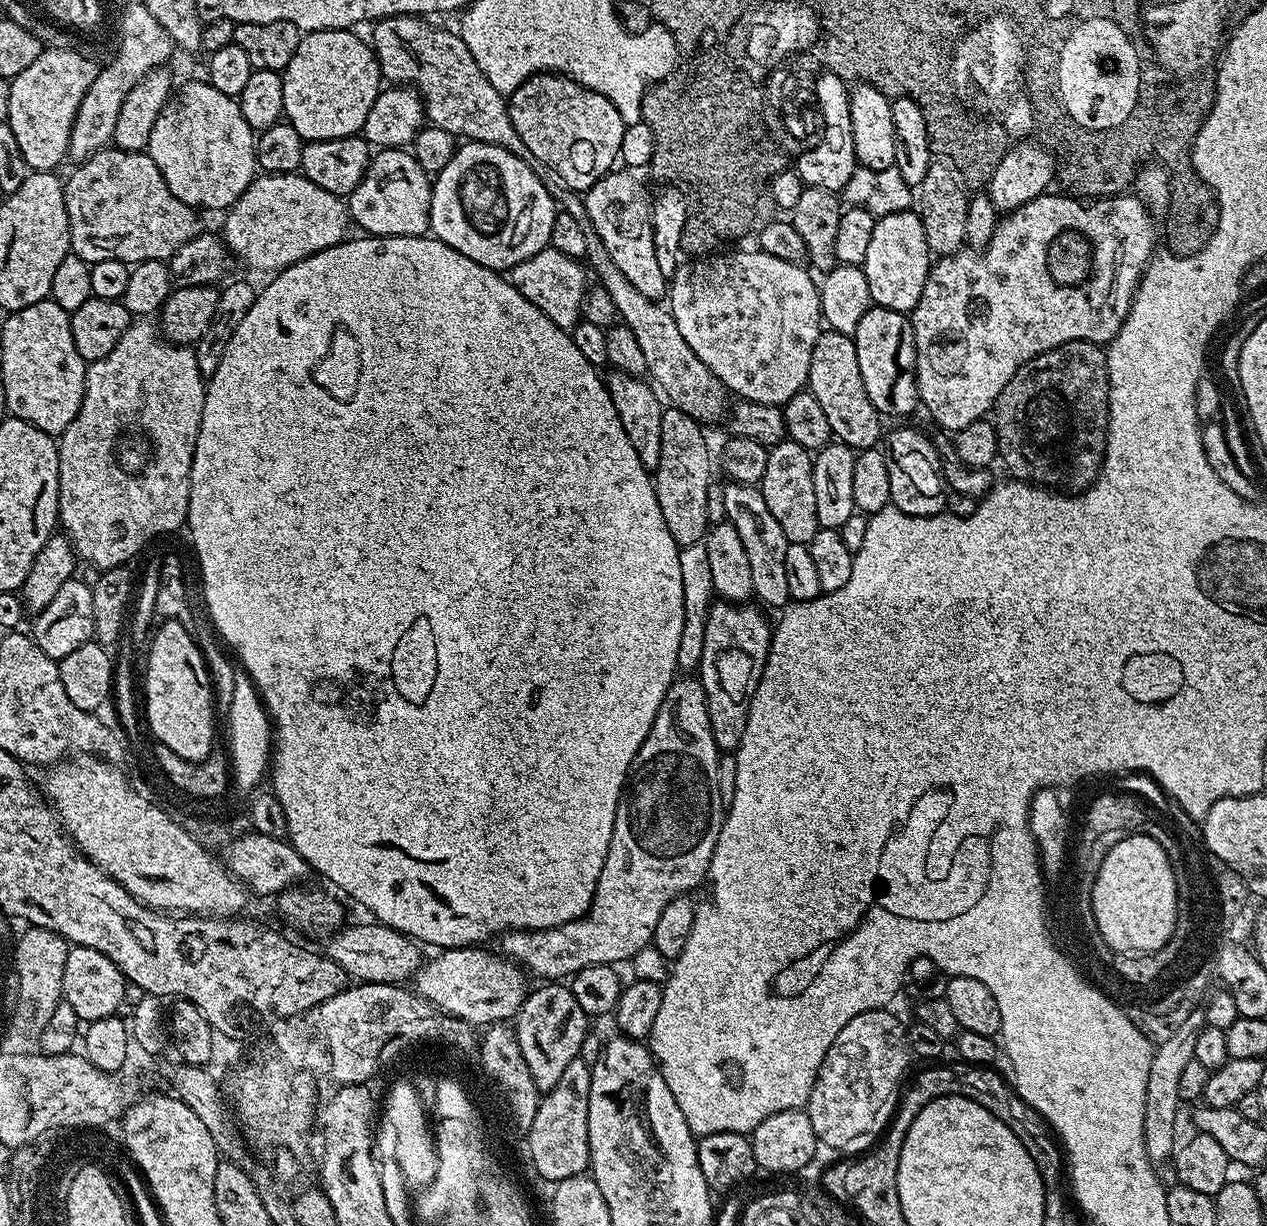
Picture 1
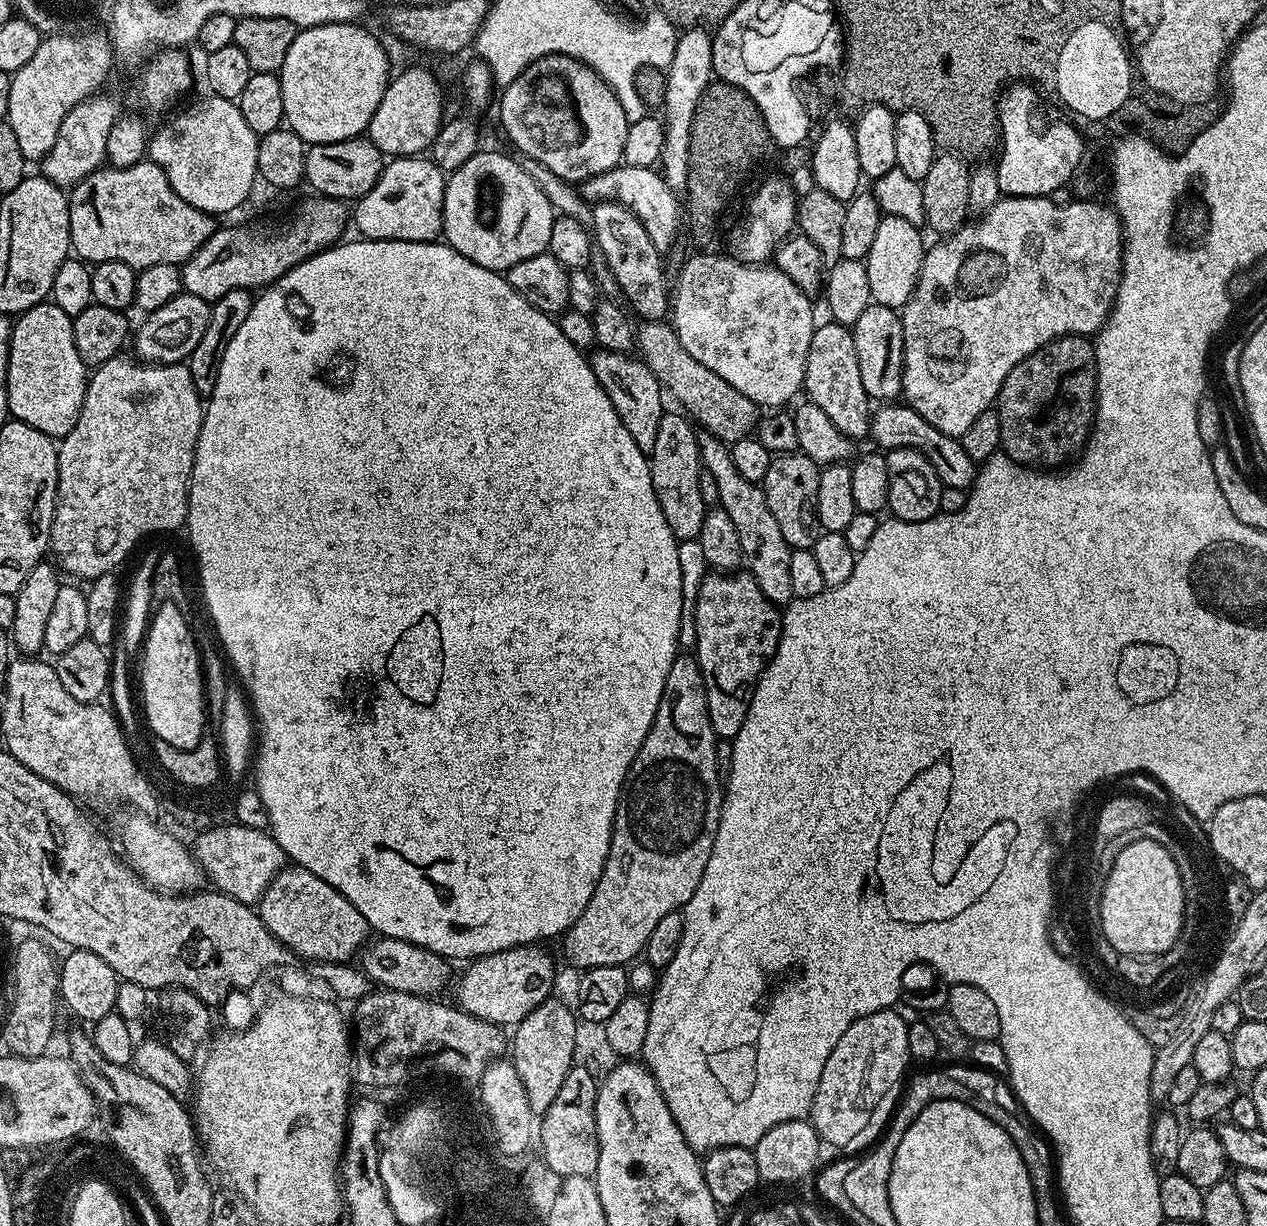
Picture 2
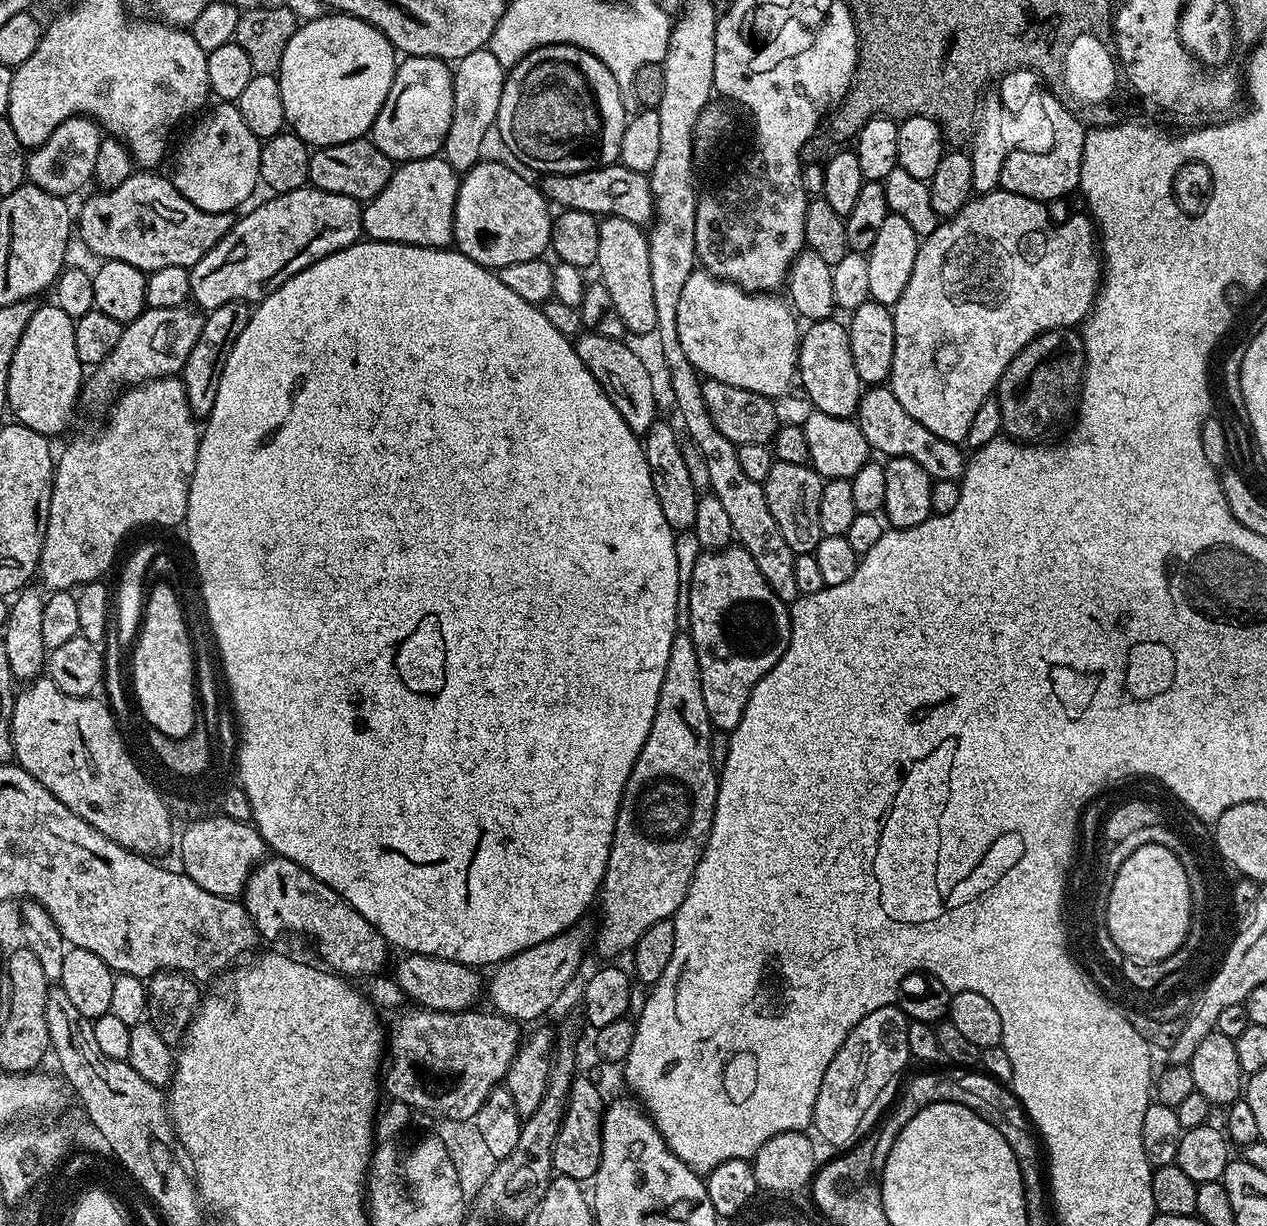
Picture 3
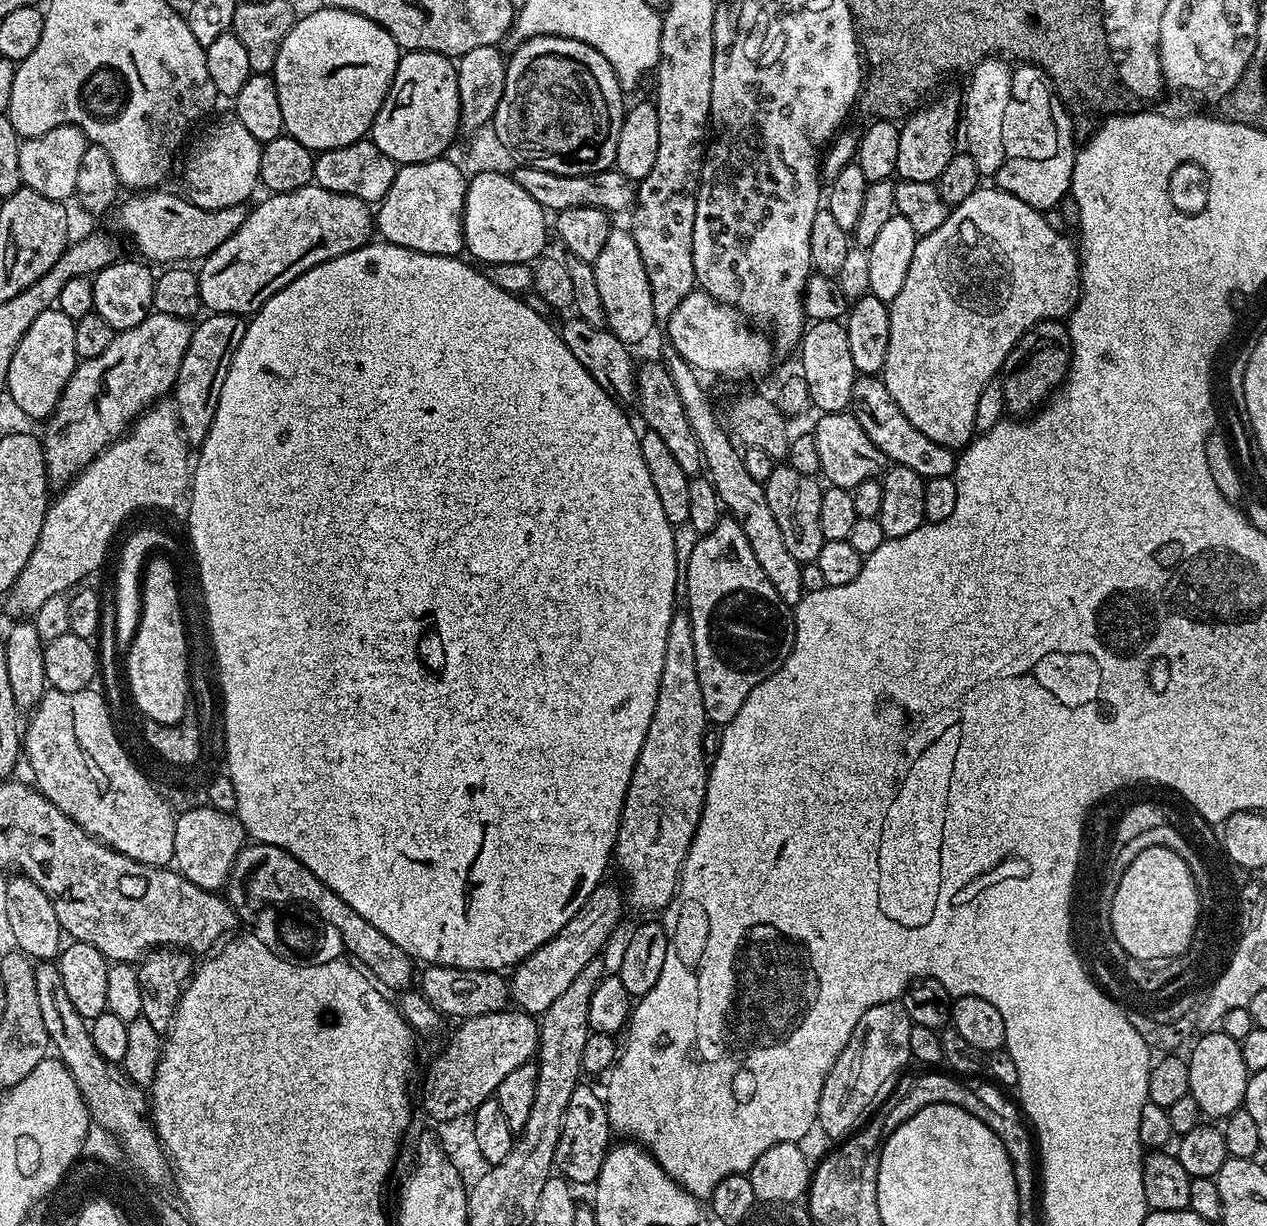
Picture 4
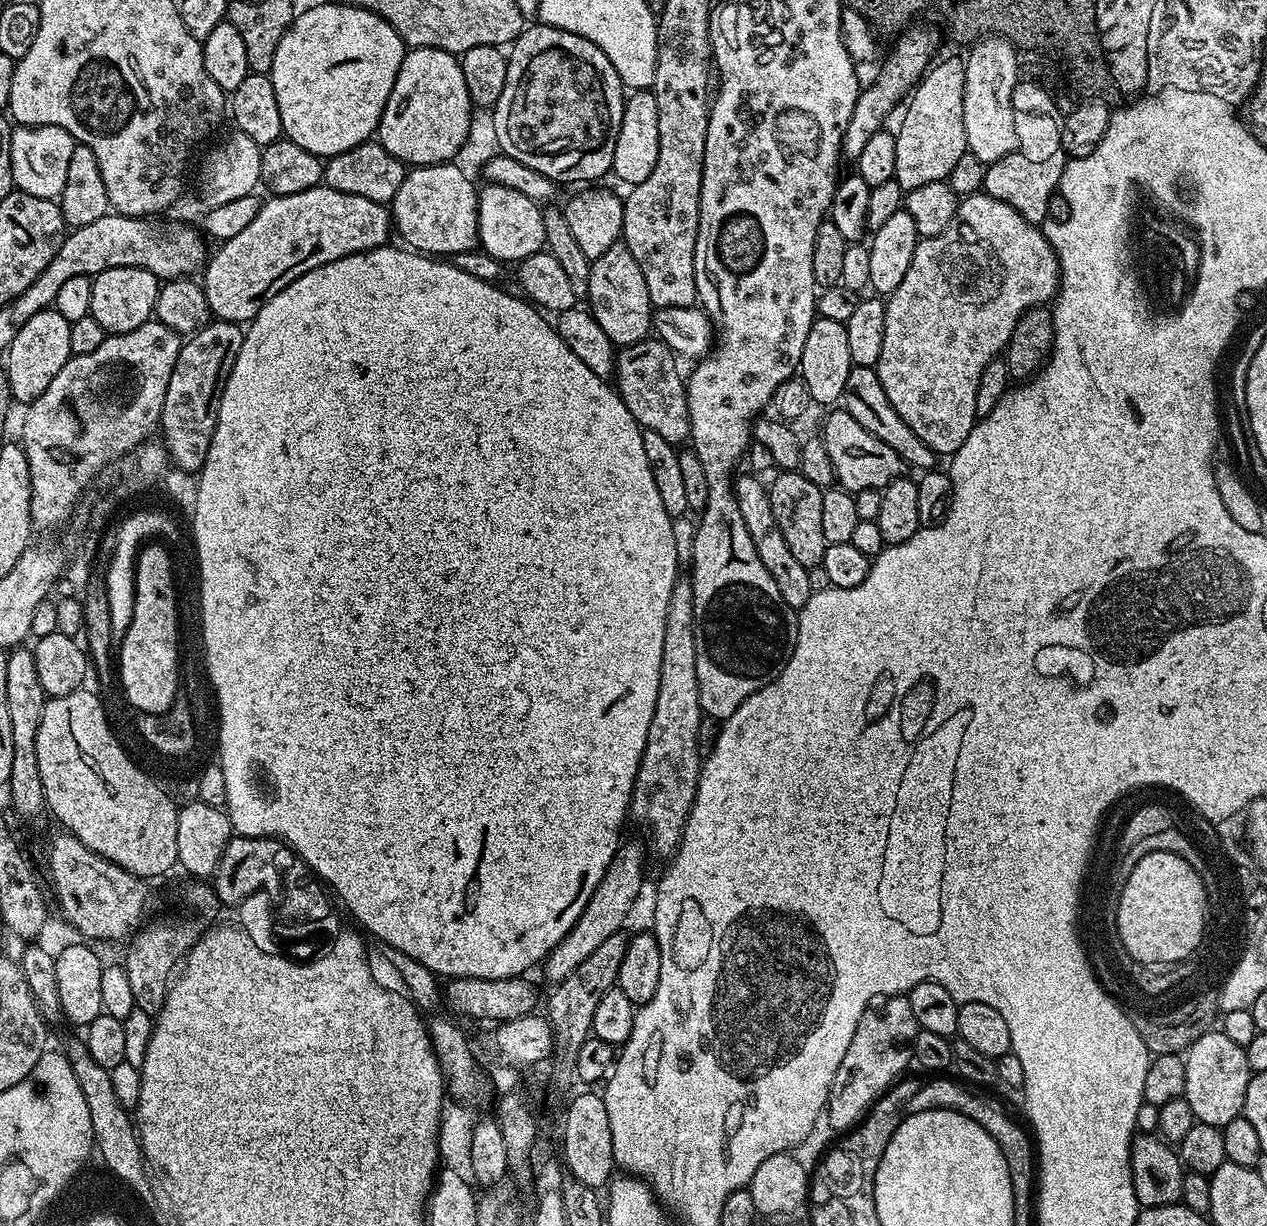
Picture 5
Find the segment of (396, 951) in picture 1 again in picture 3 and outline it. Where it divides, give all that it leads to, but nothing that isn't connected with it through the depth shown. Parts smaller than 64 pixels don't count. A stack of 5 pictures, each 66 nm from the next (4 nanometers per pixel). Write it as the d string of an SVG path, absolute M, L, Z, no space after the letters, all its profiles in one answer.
M410 952L399 957L394 978L405 997L413 1005L429 1012L466 1012L477 1007L476 1004L486 992L486 980L477 969L469 964L459 964L453 960L434 958L426 954Z

